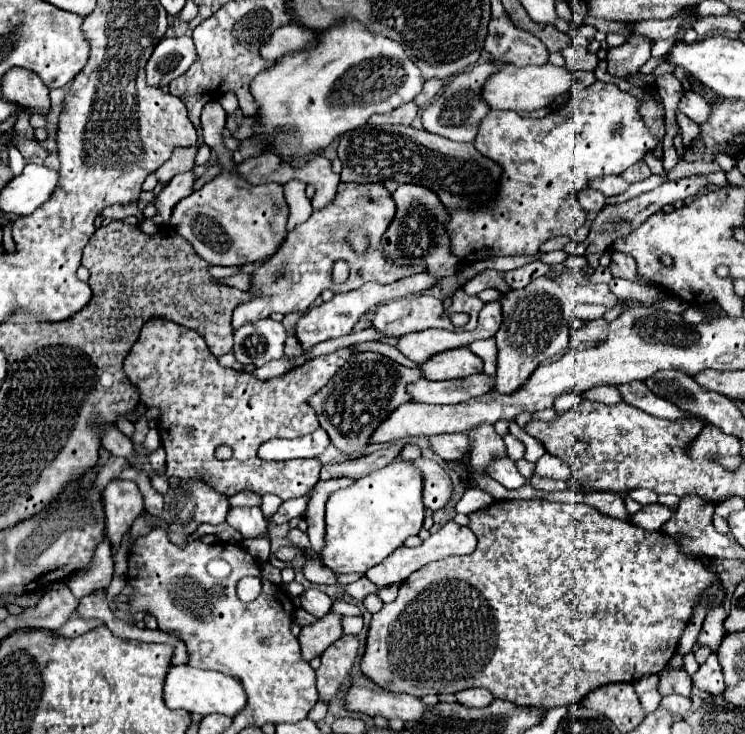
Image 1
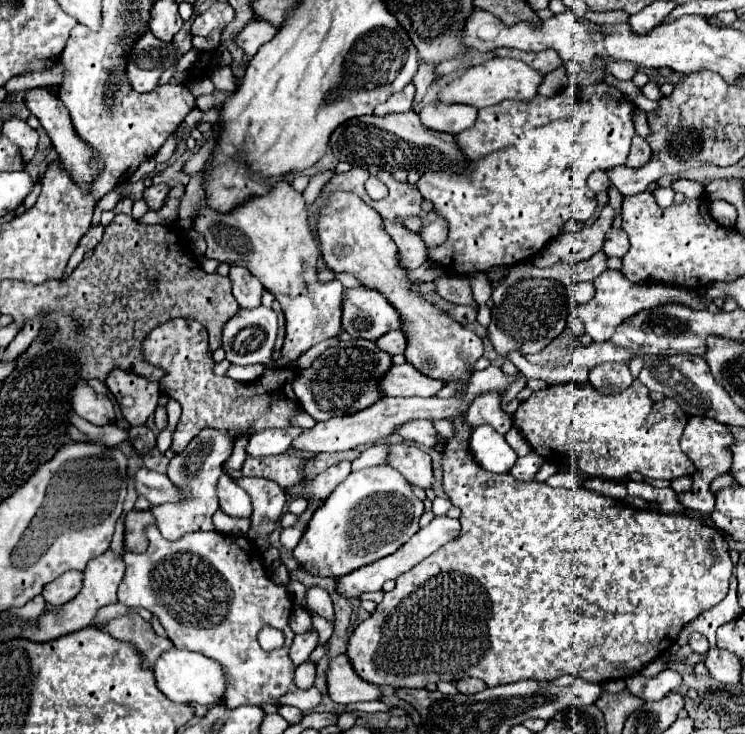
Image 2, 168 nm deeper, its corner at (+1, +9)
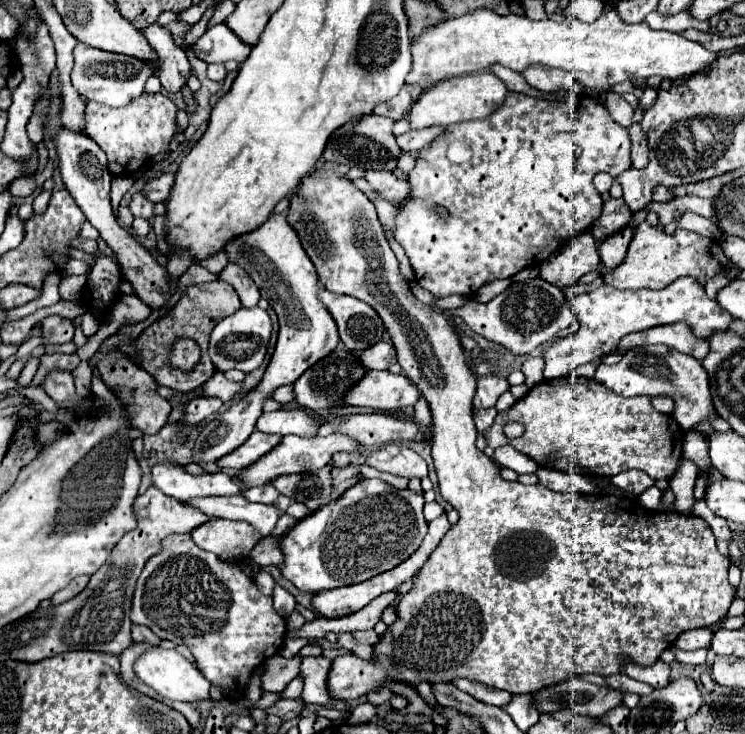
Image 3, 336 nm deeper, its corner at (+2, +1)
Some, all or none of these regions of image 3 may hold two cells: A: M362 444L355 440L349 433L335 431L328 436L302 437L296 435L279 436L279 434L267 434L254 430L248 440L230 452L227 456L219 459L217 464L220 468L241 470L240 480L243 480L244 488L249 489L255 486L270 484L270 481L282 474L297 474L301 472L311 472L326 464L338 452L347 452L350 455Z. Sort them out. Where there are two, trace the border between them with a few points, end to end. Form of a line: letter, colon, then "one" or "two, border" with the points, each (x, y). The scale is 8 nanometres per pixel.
A: two, border (284, 437), (267, 454), (241, 471)

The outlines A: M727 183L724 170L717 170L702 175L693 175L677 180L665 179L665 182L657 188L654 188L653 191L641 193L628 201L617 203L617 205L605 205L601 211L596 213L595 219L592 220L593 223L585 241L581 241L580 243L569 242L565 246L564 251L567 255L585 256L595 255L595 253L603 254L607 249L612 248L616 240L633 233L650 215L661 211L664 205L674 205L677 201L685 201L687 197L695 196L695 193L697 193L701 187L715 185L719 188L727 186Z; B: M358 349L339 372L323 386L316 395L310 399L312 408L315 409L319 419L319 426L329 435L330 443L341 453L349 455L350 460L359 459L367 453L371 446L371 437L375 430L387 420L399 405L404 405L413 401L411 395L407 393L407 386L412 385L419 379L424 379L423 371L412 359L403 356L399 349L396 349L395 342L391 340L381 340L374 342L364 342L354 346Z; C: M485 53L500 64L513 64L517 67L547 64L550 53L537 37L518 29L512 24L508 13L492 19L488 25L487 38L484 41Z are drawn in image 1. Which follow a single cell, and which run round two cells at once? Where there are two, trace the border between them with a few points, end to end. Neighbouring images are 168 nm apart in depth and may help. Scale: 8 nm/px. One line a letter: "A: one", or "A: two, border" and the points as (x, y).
A: one
B: two, border (359, 351), (378, 352), (405, 366), (418, 366)
C: one

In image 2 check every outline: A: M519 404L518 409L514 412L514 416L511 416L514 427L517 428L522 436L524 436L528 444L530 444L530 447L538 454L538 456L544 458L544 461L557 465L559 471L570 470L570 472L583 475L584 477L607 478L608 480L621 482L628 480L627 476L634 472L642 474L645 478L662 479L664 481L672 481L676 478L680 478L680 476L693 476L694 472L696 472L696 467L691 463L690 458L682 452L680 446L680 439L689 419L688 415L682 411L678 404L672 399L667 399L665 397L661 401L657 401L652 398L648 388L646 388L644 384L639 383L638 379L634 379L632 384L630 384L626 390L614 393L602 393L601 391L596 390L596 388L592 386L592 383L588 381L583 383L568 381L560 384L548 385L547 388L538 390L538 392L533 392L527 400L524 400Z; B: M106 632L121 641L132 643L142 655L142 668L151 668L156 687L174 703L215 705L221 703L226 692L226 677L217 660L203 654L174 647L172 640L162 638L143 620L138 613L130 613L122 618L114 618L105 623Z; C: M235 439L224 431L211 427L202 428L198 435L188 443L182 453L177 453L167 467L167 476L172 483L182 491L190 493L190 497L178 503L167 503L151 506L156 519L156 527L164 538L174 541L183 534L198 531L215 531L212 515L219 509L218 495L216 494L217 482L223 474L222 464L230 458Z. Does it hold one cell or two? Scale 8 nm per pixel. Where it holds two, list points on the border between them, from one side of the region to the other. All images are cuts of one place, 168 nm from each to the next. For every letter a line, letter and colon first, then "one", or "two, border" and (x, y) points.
A: one
B: two, border (173, 647), (171, 646), (161, 652), (151, 664), (151, 667)
C: one

